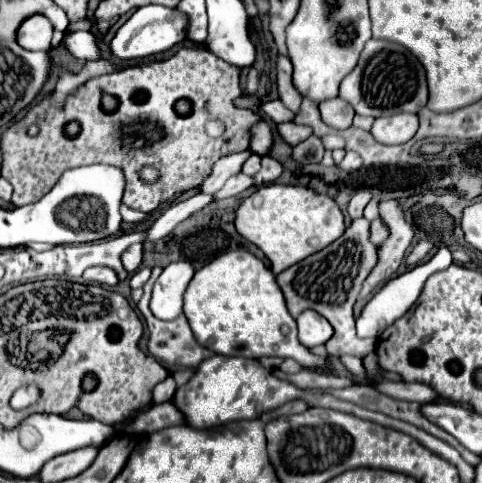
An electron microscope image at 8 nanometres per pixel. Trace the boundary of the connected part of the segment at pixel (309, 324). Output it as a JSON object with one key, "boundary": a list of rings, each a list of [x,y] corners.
{"boundary":[[[308,309],[308,311],[302,311],[296,319],[298,323],[298,339],[304,347],[312,349],[312,347],[318,347],[318,345],[324,345],[330,335],[332,335],[332,327],[326,319],[322,319],[316,311]]]}

